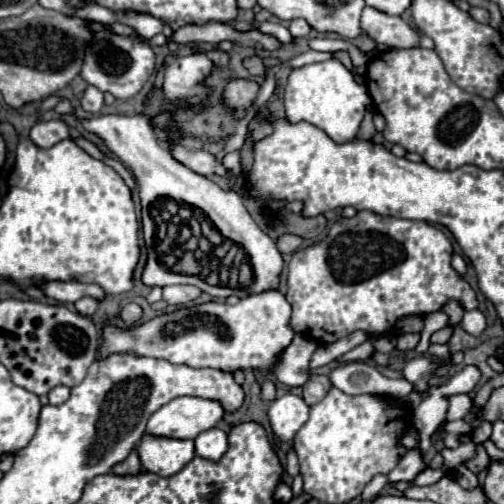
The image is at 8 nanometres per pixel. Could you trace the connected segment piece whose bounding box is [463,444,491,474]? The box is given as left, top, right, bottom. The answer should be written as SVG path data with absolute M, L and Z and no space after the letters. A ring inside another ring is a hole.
M477 444L476 445L476 454L474 456L474 459L472 458L463 464L471 472L475 472L475 474L479 474L479 472L481 472L481 470L485 470L485 468L488 468L490 462L491 462L491 459L488 456L485 448L482 445Z

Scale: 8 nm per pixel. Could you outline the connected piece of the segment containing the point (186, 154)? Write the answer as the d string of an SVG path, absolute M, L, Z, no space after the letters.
M169 146L171 154L175 160L179 160L181 164L189 166L193 172L201 174L201 176L227 176L225 166L211 154L205 150L185 150L183 146Z

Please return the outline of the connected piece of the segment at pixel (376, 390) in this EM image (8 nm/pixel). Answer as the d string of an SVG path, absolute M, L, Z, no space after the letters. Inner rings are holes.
M347 362L339 364L331 374L331 382L335 388L343 390L345 394L377 394L385 398L399 400L413 390L413 384L405 378L391 380L385 378L375 366L367 362Z

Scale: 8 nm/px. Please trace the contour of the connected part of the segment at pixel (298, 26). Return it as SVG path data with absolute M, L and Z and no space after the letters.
M291 20L291 26L289 26L289 30L291 30L291 34L295 36L295 38L301 38L301 36L307 36L309 32L311 32L311 26L307 24L307 20Z

